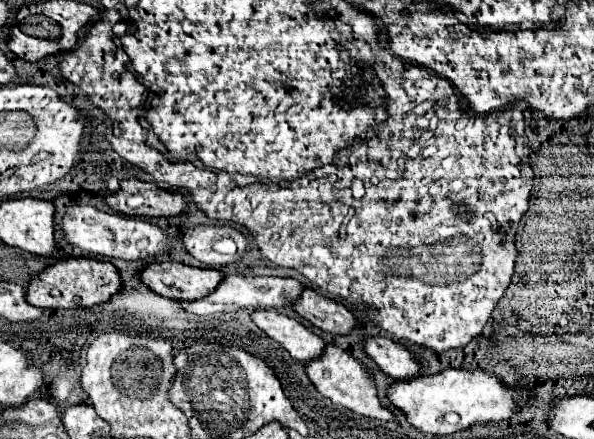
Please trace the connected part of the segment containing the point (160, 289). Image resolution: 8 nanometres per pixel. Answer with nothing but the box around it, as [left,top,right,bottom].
[138,262,222,300]

